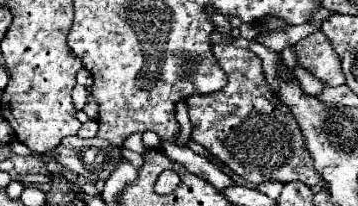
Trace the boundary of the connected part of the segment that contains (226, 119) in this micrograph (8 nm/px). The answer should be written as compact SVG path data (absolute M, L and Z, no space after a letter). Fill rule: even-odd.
M216 44L214 56L228 74L228 86L214 94L200 94L186 100L192 118L192 140L216 154L234 174L246 182L262 184L268 180L292 182L300 180L306 186L320 182L312 158L304 146L298 126L288 126L288 116L274 108L274 96L266 84L260 58L247 48Z

